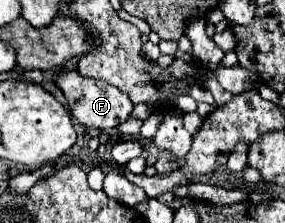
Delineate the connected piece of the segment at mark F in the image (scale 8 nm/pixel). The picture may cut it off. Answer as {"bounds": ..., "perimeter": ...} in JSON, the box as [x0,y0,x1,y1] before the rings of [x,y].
{"bounds":[56,72,134,128],"perimeter":[[[64,72],[56,78],[56,84],[64,92],[68,106],[70,106],[72,114],[76,116],[76,120],[88,128],[116,128],[118,124],[126,122],[132,114],[134,104],[130,102],[130,98],[122,90],[108,86],[108,82],[84,78],[78,72]]]}

